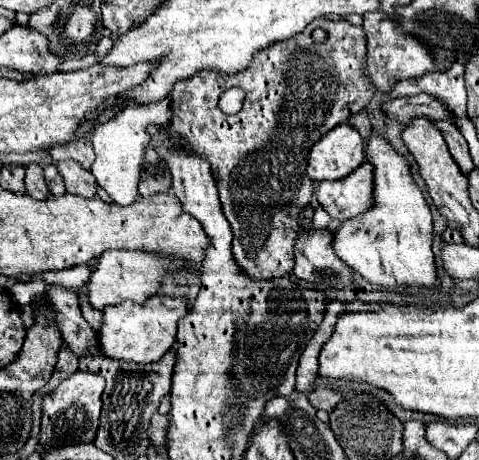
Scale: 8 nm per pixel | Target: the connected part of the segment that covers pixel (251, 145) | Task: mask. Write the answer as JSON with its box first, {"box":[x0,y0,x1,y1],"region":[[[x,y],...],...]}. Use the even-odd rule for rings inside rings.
{"box":[170,18,374,278],"region":[[[326,18],[310,22],[298,36],[282,44],[258,52],[252,66],[234,76],[198,72],[194,78],[178,80],[170,94],[170,140],[210,162],[224,216],[234,232],[232,252],[248,276],[274,278],[292,272],[298,216],[310,206],[314,194],[314,182],[306,176],[310,148],[326,132],[364,110],[374,92],[374,84],[366,80],[362,26]],[[314,28],[328,32],[326,44],[312,40]],[[230,86],[246,90],[244,108],[234,116],[218,108],[218,96]]]}

